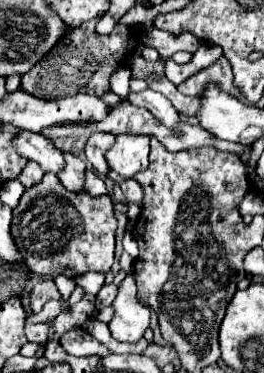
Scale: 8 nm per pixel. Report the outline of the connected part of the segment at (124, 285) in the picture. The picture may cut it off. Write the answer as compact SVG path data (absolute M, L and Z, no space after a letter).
M128 273L126 279L118 285L118 295L112 303L114 317L108 323L108 329L116 341L136 343L148 329L150 309L136 299L134 275Z

